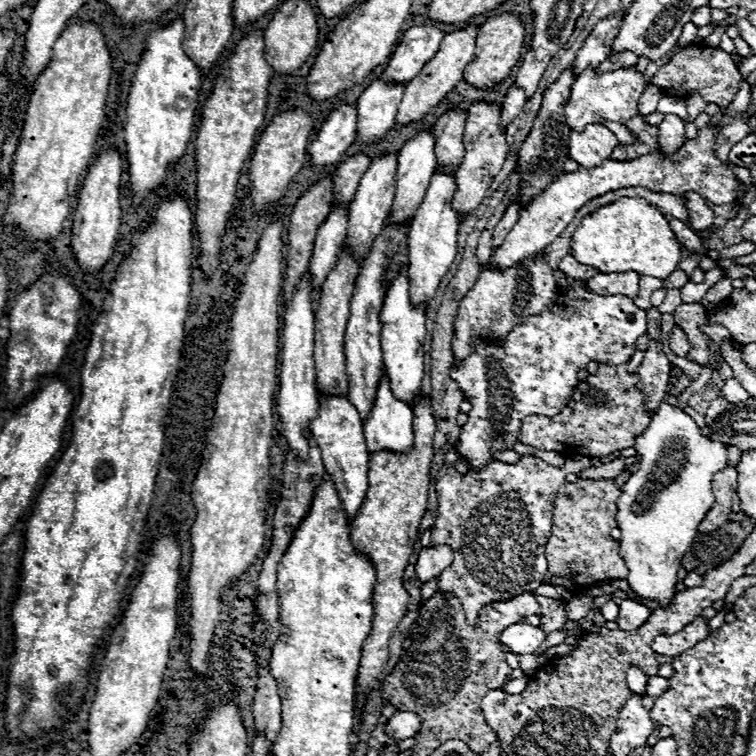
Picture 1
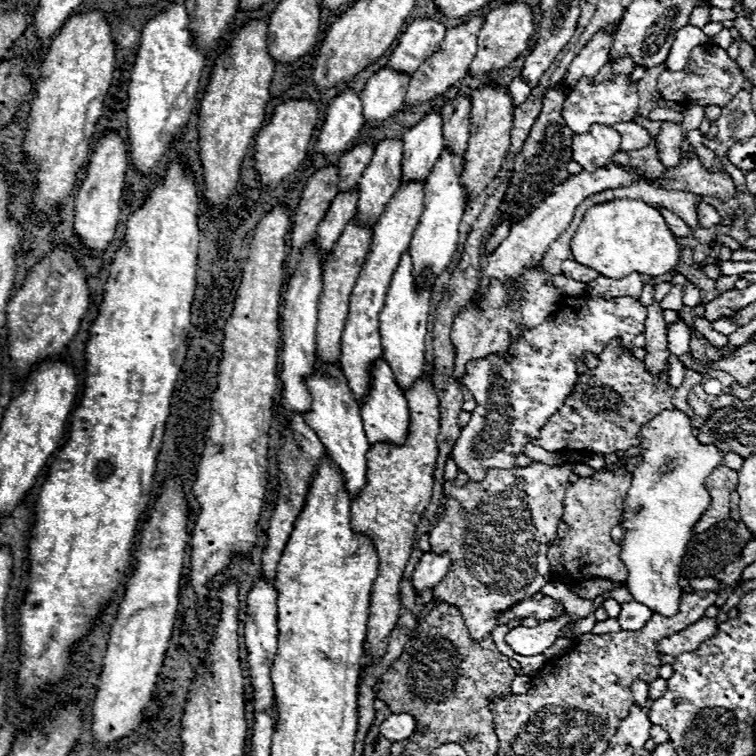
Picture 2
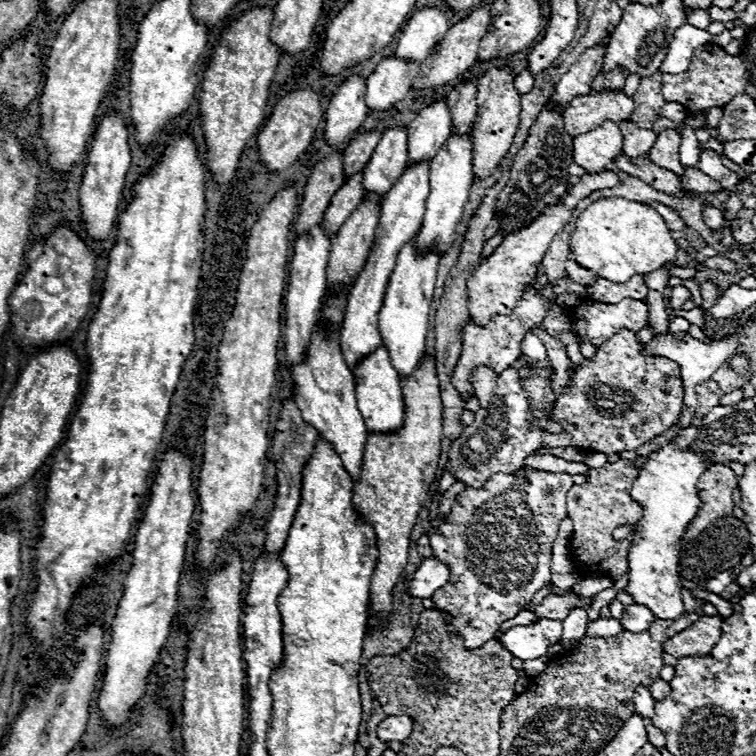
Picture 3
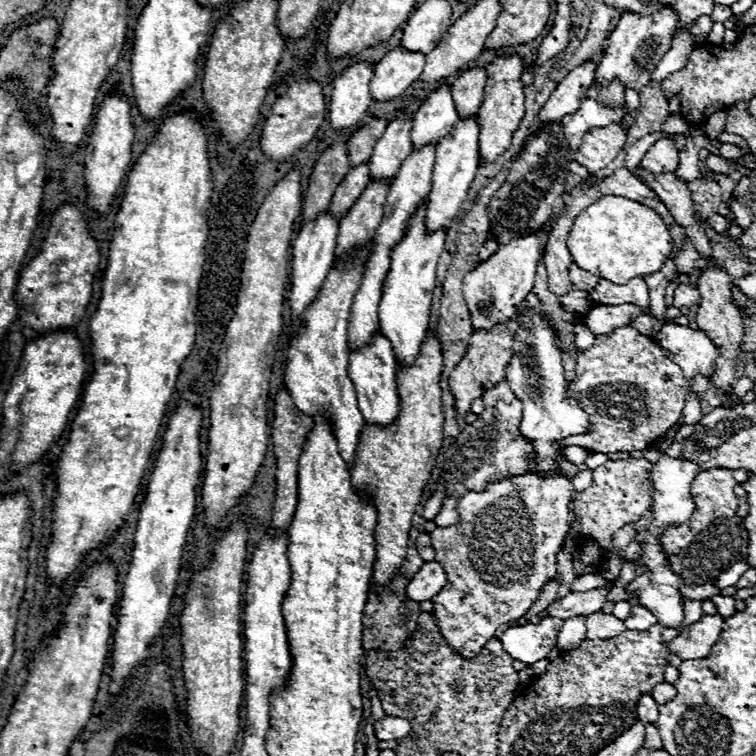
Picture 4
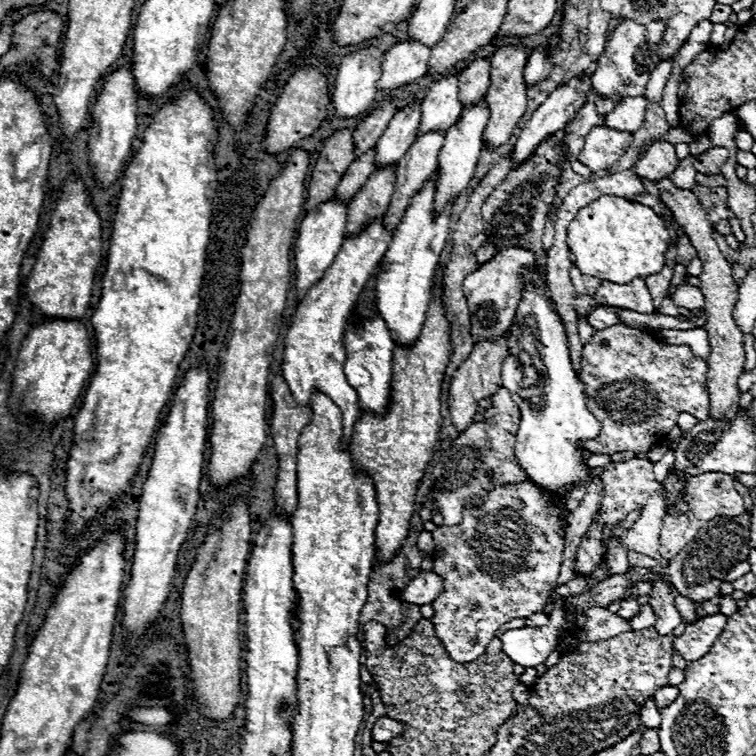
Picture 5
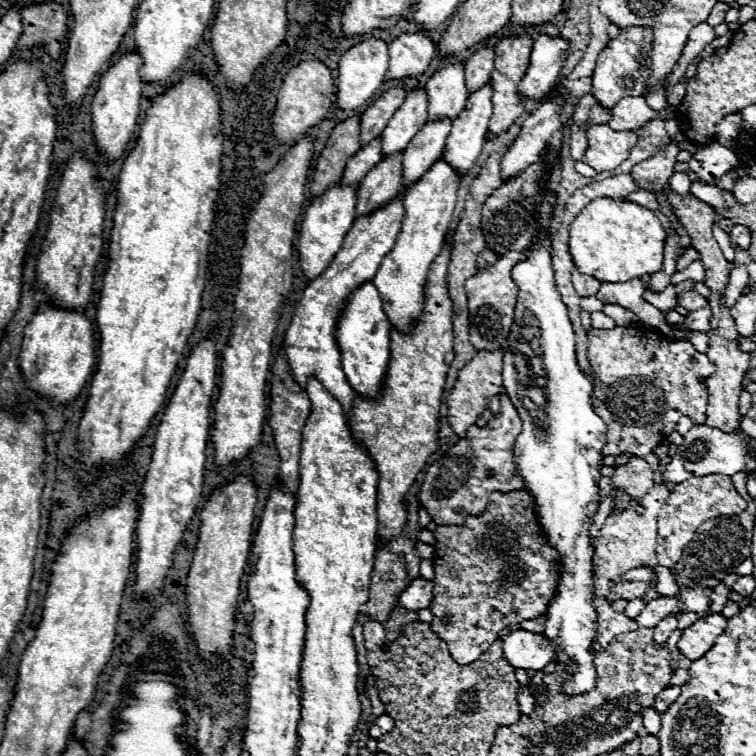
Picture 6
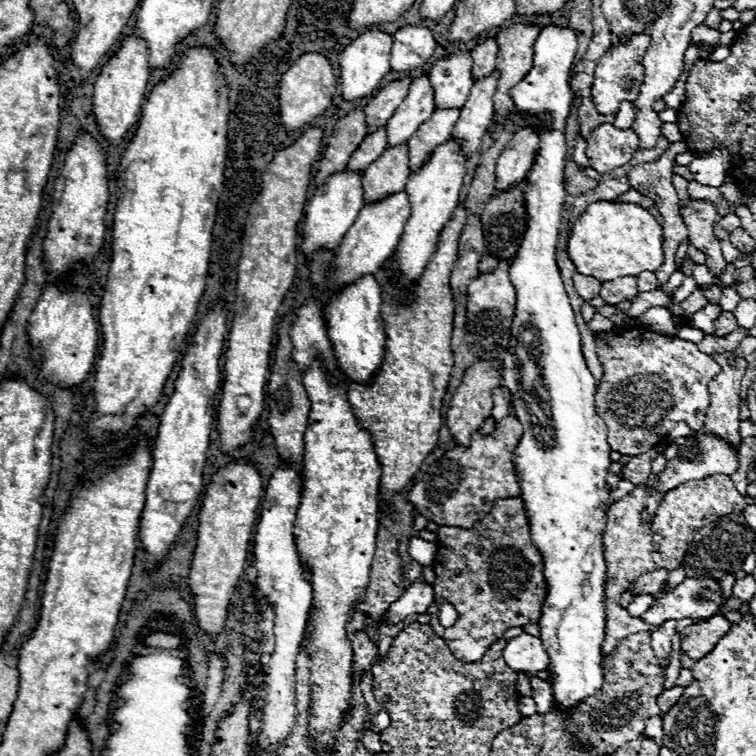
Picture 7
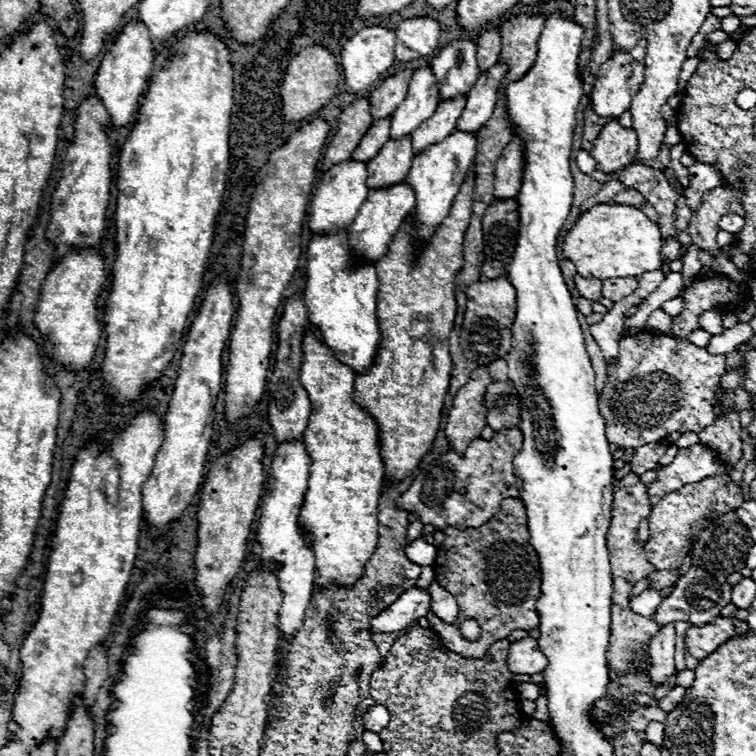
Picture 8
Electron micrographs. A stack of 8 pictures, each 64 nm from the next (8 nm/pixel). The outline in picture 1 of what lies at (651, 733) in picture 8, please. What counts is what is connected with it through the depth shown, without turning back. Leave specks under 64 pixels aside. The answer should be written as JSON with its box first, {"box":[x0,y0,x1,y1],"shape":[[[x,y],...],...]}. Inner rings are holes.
{"box":[626,666,648,694],"shape":[[[638,666],[628,668],[626,680],[628,680],[628,688],[632,692],[636,692],[636,694],[644,694],[646,692],[646,680],[648,680],[648,676],[644,676],[644,672]]]}

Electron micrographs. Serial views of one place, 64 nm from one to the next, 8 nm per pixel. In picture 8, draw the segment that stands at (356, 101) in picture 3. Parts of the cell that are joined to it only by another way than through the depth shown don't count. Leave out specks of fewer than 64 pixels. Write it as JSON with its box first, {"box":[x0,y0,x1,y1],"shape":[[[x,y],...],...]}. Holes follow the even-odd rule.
{"box":[340,26,396,94],"shape":[[[370,26],[354,34],[342,48],[340,54],[340,64],[342,64],[342,74],[344,74],[344,84],[346,92],[350,94],[362,94],[372,90],[382,78],[382,74],[392,66],[394,62],[394,44],[396,44],[396,34],[394,30],[382,28],[382,26]]]}

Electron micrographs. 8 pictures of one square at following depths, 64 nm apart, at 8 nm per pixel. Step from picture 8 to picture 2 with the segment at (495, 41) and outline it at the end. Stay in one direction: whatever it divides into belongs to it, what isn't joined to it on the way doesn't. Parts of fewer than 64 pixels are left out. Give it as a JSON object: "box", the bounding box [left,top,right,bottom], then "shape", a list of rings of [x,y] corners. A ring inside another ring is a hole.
{"box":[442,96,470,154],"shape":[[[460,96],[448,100],[442,108],[442,128],[444,128],[444,148],[450,152],[464,154],[468,144],[470,126],[470,98]]]}

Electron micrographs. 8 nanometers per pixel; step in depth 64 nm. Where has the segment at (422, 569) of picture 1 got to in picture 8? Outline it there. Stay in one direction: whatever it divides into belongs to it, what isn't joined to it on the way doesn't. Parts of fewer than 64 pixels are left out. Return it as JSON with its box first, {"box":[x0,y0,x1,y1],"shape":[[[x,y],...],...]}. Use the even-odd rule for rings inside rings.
{"box":[372,588,432,632],"shape":[[[410,588],[384,612],[372,618],[372,632],[398,632],[410,626],[416,618],[426,616],[430,610],[432,596],[428,590]]]}

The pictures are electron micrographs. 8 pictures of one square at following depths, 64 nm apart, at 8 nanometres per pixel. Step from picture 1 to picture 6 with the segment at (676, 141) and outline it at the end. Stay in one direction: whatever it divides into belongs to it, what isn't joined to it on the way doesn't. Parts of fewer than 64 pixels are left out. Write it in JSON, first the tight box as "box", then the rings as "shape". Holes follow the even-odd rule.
{"box":[632,144,680,190],"shape":[[[664,144],[658,148],[654,156],[648,160],[638,162],[632,168],[632,178],[644,188],[644,190],[664,190],[670,176],[674,174],[676,166],[676,154],[680,152],[678,144]]]}

